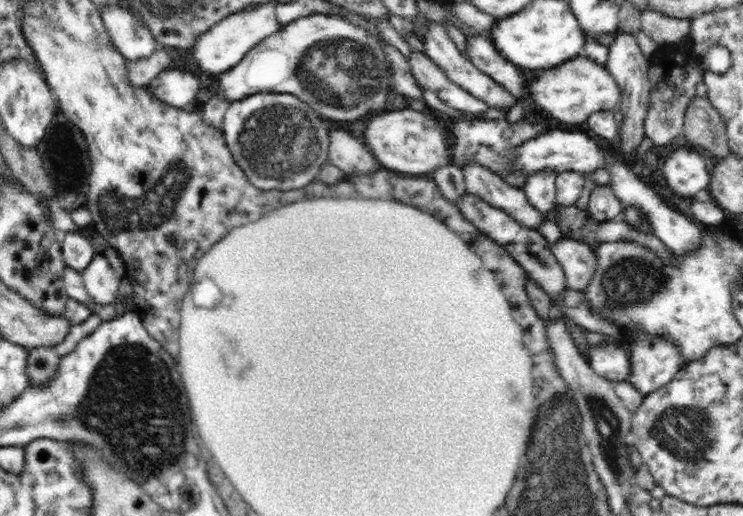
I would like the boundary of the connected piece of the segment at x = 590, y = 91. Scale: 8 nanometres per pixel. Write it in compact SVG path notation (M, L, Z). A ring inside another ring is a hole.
M580 54L553 68L542 70L536 78L530 78L527 84L530 100L541 106L545 114L558 118L564 124L580 124L596 111L616 112L621 101L621 90L606 66Z

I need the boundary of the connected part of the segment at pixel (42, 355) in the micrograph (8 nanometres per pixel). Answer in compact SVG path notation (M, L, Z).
M56 348L27 349L28 365L28 384L45 385L54 380L62 357L56 353Z

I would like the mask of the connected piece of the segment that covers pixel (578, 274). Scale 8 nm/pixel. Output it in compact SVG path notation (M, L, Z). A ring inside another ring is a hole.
M559 239L550 245L550 251L562 265L568 289L583 293L597 269L593 248L576 239Z

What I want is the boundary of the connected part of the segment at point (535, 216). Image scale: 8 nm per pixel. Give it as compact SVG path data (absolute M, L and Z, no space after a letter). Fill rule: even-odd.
M464 163L457 167L462 171L467 192L479 196L488 205L505 211L520 225L539 231L546 222L546 215L530 205L520 187L506 183L486 166Z

